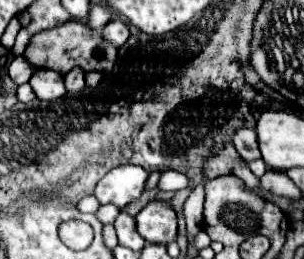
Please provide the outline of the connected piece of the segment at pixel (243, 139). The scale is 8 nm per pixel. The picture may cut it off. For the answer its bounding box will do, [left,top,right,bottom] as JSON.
[230,129,260,161]

